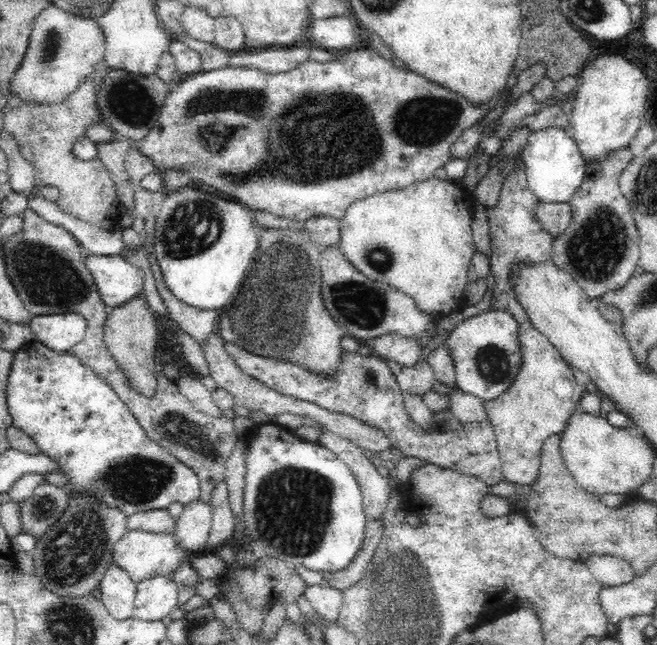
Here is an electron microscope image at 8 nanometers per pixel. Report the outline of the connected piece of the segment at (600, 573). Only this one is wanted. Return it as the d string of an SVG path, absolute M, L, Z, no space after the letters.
M590 554L584 560L584 564L592 570L594 578L602 584L602 588L624 586L624 584L632 582L638 576L628 562L624 562L622 558L614 558L614 556Z

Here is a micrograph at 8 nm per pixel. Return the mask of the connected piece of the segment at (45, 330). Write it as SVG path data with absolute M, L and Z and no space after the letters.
M48 314L34 316L28 322L34 330L34 340L42 342L54 352L68 354L76 344L86 338L86 318L82 314Z

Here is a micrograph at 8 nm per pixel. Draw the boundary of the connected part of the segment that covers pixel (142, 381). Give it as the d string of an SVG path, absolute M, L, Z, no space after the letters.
M146 294L134 298L132 302L120 306L120 308L112 308L112 312L106 320L106 326L104 326L104 342L110 350L110 354L114 356L120 370L124 370L126 376L130 378L130 382L132 382L130 386L134 386L144 396L152 396L154 388L156 388L158 366L152 360L152 356L158 354L156 338L158 338L156 320L154 320L154 314L148 306Z

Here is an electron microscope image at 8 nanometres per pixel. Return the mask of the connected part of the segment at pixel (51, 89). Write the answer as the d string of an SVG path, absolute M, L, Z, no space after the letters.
M50 4L34 22L28 50L12 74L12 92L26 102L62 104L90 78L102 60L106 60L106 38L100 24L94 18L74 16Z

